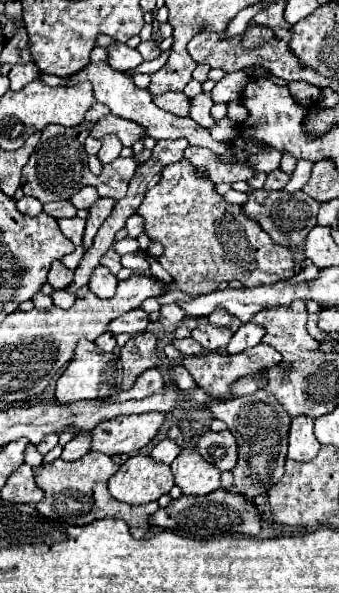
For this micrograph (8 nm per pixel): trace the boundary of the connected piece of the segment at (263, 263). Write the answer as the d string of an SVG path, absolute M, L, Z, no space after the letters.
M188 160L162 170L158 186L146 192L138 214L144 218L144 232L164 246L162 268L190 296L210 294L220 282L230 280L240 280L244 286L262 286L294 276L292 250L274 244L256 222L242 214L238 204L224 202L210 178L196 174Z

